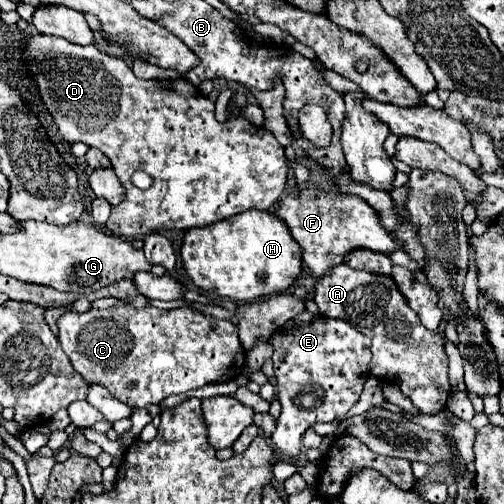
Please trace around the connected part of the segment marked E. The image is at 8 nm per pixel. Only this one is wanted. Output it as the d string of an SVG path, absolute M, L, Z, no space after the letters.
M305 311L279 327L271 341L275 349L277 399L281 401L281 415L271 443L283 457L297 459L301 453L301 437L315 421L341 419L357 403L369 377L371 339L341 319L319 317Z

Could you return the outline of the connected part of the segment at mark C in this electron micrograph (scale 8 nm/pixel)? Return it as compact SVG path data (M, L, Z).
M119 307L119 309L89 309L85 313L67 311L57 319L59 343L69 357L73 369L87 381L103 385L113 397L129 407L147 407L169 395L187 393L207 383L223 383L241 375L245 365L245 349L239 343L237 327L225 319L211 319L191 307L163 311L157 307Z

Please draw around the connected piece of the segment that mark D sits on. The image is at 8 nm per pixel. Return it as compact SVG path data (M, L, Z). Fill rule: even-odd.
M25 35L17 41L21 65L33 79L41 101L57 123L67 143L83 141L103 151L111 167L125 187L125 199L111 209L107 229L123 239L139 239L159 231L191 229L211 225L247 209L269 211L281 199L287 187L289 161L283 147L271 131L251 125L243 115L227 113L227 121L219 123L213 115L215 103L201 95L187 79L139 79L121 57L101 53L95 45L75 45L51 35ZM143 169L153 177L153 185L143 191L131 183L131 175Z

